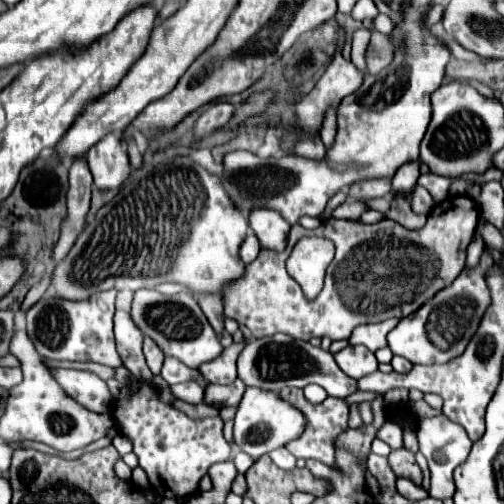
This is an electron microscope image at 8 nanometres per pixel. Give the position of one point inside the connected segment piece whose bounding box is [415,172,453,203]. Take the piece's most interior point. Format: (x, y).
(438, 186)

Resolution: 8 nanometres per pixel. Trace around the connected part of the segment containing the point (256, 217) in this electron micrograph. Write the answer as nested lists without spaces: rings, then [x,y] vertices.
[[[253,209],[249,213],[249,227],[255,231],[261,247],[283,251],[287,243],[287,233],[291,229],[291,223],[275,209]]]

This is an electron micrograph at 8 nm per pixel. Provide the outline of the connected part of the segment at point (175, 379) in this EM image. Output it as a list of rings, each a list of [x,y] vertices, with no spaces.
[[[165,357],[163,369],[161,369],[161,377],[163,377],[169,385],[177,385],[177,383],[185,383],[185,381],[189,381],[189,379],[195,379],[195,381],[199,381],[201,387],[207,387],[207,383],[201,379],[199,371],[189,369],[189,367],[185,367],[181,361],[169,359],[169,357]]]

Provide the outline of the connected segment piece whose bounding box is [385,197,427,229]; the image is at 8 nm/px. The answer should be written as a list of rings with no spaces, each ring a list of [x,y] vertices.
[[[395,197],[391,201],[391,207],[385,213],[385,217],[391,217],[393,221],[401,223],[407,229],[421,229],[425,225],[425,221],[427,221],[427,215],[425,213],[415,213],[411,209],[409,199],[403,199],[403,197]]]

